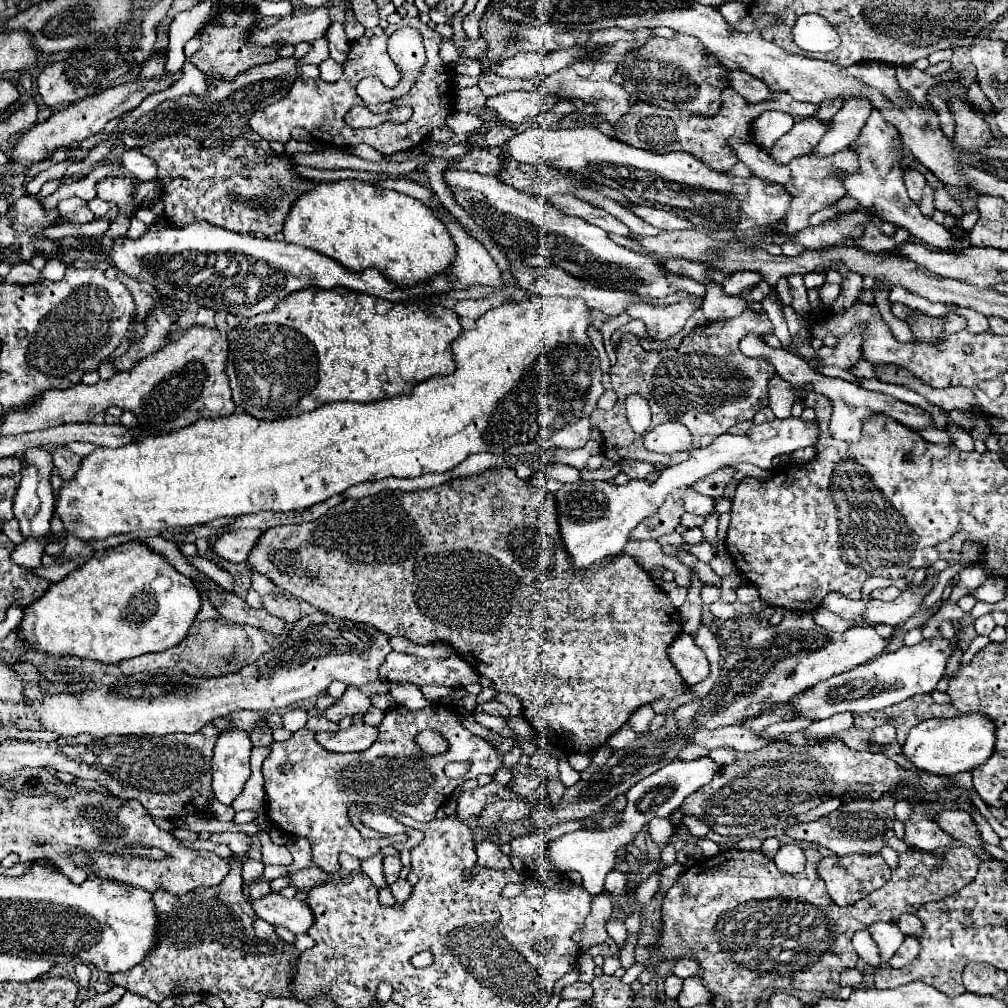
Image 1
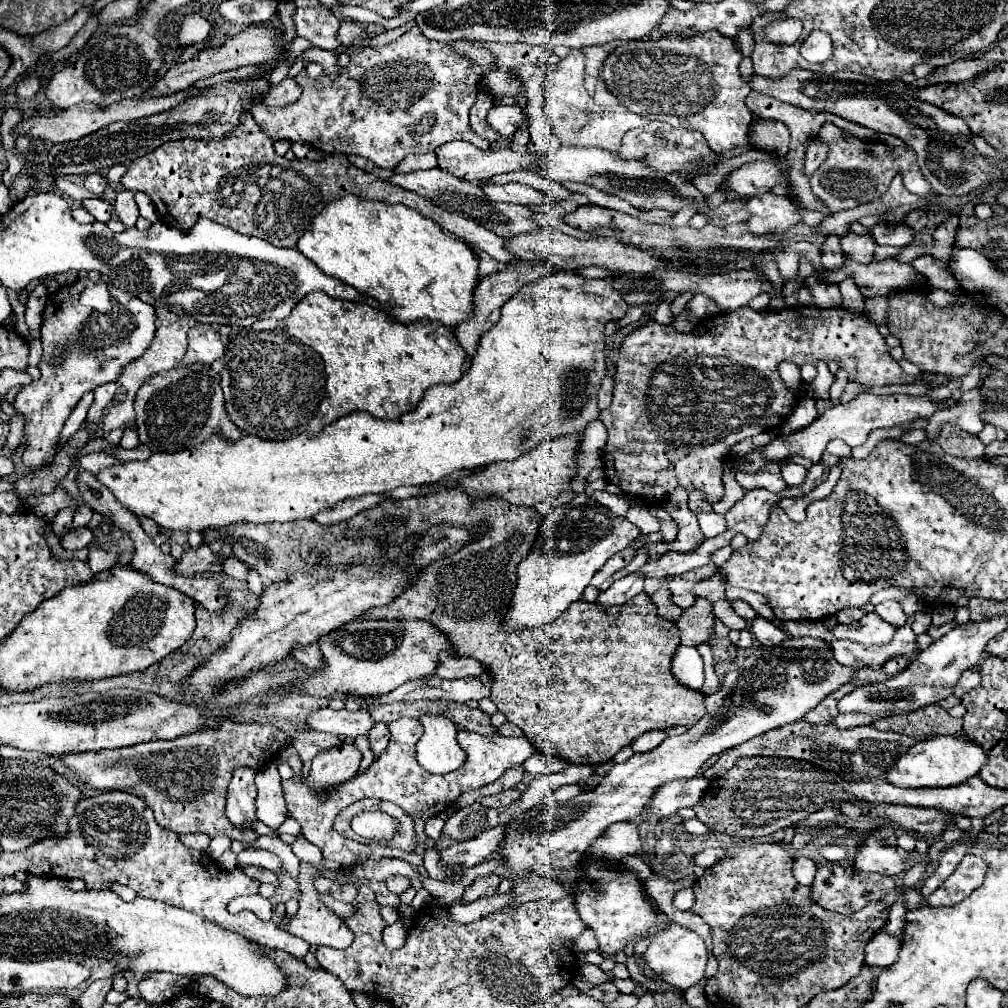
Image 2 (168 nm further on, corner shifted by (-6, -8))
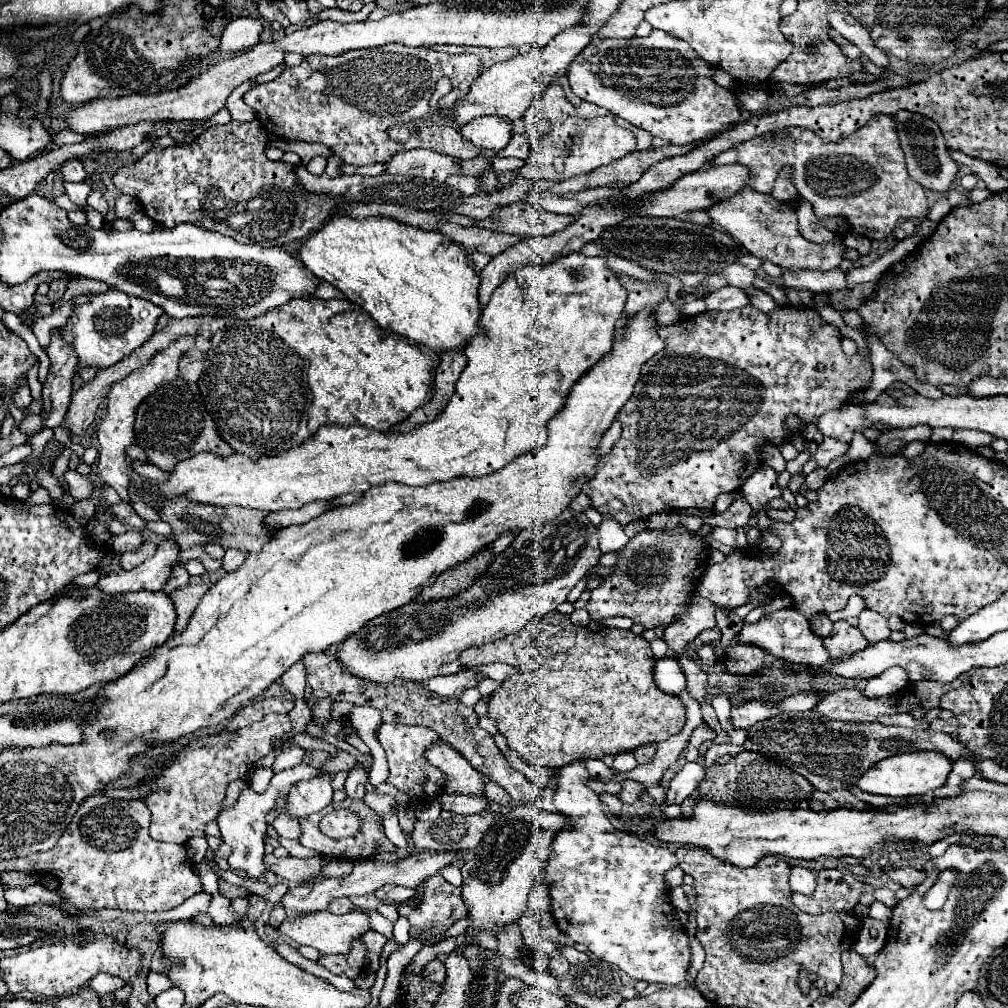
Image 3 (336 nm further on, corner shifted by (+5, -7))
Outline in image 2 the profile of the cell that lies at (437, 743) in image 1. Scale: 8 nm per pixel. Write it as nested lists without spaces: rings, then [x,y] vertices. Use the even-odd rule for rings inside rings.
[[[422,716],[424,734],[416,744],[416,756],[424,770],[446,774],[464,766],[466,754],[456,740],[456,724],[444,716]]]

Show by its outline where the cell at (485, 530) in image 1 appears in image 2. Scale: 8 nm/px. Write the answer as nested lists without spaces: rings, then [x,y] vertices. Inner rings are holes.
[[[460,488],[456,490],[448,490],[448,492],[442,492],[442,494],[432,494],[432,496],[416,496],[416,498],[406,498],[406,500],[382,500],[380,504],[376,504],[374,508],[368,508],[360,514],[356,514],[354,518],[350,520],[344,520],[340,524],[334,524],[334,526],[322,526],[322,524],[316,524],[314,520],[292,520],[292,522],[272,522],[272,524],[230,524],[228,528],[212,528],[212,532],[202,532],[204,536],[204,544],[210,544],[218,538],[222,540],[228,540],[232,544],[232,554],[256,568],[266,580],[270,582],[282,582],[282,580],[288,580],[294,572],[308,572],[308,568],[312,564],[318,564],[318,562],[326,562],[332,564],[332,566],[340,566],[340,564],[350,564],[350,562],[368,562],[368,564],[386,564],[386,562],[392,562],[392,560],[400,560],[400,562],[408,562],[410,560],[410,552],[414,548],[414,542],[418,536],[422,536],[432,524],[456,524],[456,526],[476,526],[480,522],[486,522],[488,524],[488,532],[484,536],[478,538],[478,542],[472,542],[472,544],[466,544],[460,552],[456,552],[452,558],[446,558],[446,560],[438,560],[434,564],[430,564],[428,568],[424,568],[424,572],[420,572],[416,578],[414,578],[414,584],[410,588],[406,588],[404,596],[398,596],[392,604],[384,606],[384,608],[372,608],[364,618],[368,620],[426,620],[438,628],[442,628],[446,632],[446,636],[450,638],[452,644],[456,644],[460,656],[464,658],[474,658],[482,664],[488,666],[488,672],[492,674],[494,678],[494,684],[492,684],[492,696],[490,700],[498,706],[498,710],[506,716],[508,722],[516,724],[518,728],[522,728],[524,736],[532,742],[532,746],[542,752],[542,754],[548,754],[552,758],[560,758],[560,760],[566,760],[566,762],[572,762],[572,764],[590,764],[590,766],[598,766],[598,764],[604,764],[604,762],[610,762],[612,756],[622,750],[624,746],[630,746],[632,740],[636,740],[638,736],[642,736],[644,732],[650,732],[650,730],[666,730],[666,728],[672,728],[672,726],[694,726],[706,712],[706,706],[704,706],[704,694],[702,692],[696,692],[696,690],[690,690],[682,684],[678,684],[678,680],[672,676],[670,672],[670,662],[672,662],[672,656],[680,644],[680,634],[678,634],[678,628],[676,624],[672,622],[666,622],[664,618],[660,618],[656,614],[656,606],[650,602],[650,598],[646,594],[638,594],[636,598],[632,598],[628,604],[622,606],[622,612],[618,618],[612,618],[606,614],[604,608],[600,608],[598,604],[586,604],[586,602],[576,602],[552,622],[552,624],[545,624],[540,628],[528,628],[524,632],[504,632],[500,628],[500,614],[504,612],[504,608],[508,606],[508,600],[512,598],[512,588],[516,588],[516,566],[520,560],[524,560],[532,548],[532,542],[536,538],[536,532],[540,530],[540,516],[534,512],[534,508],[526,508],[526,506],[514,506],[514,504],[508,504],[504,500],[498,500],[498,498],[492,498],[492,500],[474,500],[474,498],[468,498],[466,492],[460,492]]]

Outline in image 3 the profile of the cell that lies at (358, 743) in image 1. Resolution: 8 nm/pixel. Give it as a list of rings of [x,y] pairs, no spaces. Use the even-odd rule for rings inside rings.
[[[321,773],[313,779],[299,781],[289,789],[289,815],[291,817],[305,817],[325,809],[333,799],[333,775]]]

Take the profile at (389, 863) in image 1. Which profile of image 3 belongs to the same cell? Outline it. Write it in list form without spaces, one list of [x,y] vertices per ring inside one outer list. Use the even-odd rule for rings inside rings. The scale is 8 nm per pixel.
[[[383,885],[375,891],[375,895],[385,903],[399,905],[399,903],[407,903],[415,895],[415,891],[409,887],[399,887],[399,885]]]

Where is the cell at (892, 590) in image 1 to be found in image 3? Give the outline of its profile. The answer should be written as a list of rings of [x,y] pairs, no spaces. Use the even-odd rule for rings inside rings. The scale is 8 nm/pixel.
[[[863,609],[859,613],[859,629],[869,639],[869,643],[889,639],[889,635],[891,635],[889,621],[883,615],[879,615],[877,611],[871,611],[871,609]]]

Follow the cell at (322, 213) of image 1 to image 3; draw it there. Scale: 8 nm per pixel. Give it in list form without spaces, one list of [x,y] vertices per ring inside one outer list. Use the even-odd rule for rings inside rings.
[[[333,215],[321,229],[313,231],[299,249],[299,259],[309,271],[345,293],[349,301],[363,307],[385,331],[435,347],[437,353],[467,345],[477,333],[481,333],[481,309],[477,301],[479,275],[467,265],[465,251],[441,233],[423,231],[391,217],[353,219],[349,215]]]

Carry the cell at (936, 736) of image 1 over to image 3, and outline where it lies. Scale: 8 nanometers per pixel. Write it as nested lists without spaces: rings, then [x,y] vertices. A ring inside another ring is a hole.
[[[913,751],[905,755],[893,755],[871,767],[857,787],[867,793],[877,795],[893,795],[893,797],[909,797],[909,795],[931,795],[935,789],[943,787],[949,773],[953,769],[953,761],[941,751]]]

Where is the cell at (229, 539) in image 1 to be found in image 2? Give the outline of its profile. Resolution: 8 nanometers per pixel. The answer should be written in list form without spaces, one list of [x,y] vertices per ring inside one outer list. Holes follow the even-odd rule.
[[[200,544],[198,548],[184,550],[182,558],[176,560],[174,572],[178,576],[198,576],[204,572],[220,572],[222,560],[212,554],[212,550],[206,544]]]

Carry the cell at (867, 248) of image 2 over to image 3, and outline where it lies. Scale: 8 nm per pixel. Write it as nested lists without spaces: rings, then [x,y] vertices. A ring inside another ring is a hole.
[[[751,187],[741,189],[737,195],[723,199],[715,203],[711,209],[707,209],[707,215],[711,217],[713,225],[723,229],[725,233],[731,233],[751,255],[759,259],[769,259],[777,263],[783,269],[789,267],[813,267],[813,269],[829,269],[839,267],[845,259],[845,243],[809,243],[805,241],[797,231],[797,213],[793,203],[777,201],[769,193],[759,193]]]

